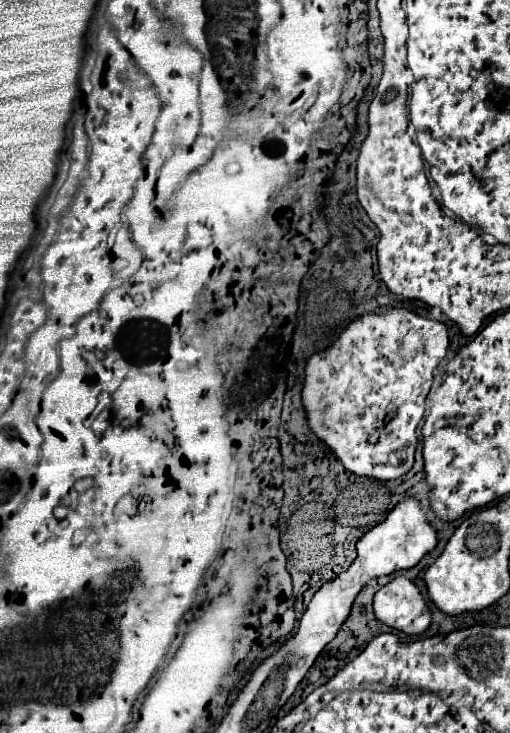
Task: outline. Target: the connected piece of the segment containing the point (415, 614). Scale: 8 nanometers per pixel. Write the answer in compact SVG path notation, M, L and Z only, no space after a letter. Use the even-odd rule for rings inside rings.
M396 577L374 595L374 615L380 623L408 637L422 635L430 625L424 597L406 577Z

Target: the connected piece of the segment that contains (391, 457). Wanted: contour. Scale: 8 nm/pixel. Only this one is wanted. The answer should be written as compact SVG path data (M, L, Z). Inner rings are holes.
M392 309L386 315L362 315L354 319L330 349L316 353L306 363L302 399L310 429L354 475L380 481L390 481L406 475L414 463L414 451L418 445L416 427L424 415L424 401L432 387L434 369L444 359L446 349L446 325L428 321L426 317L406 309Z

